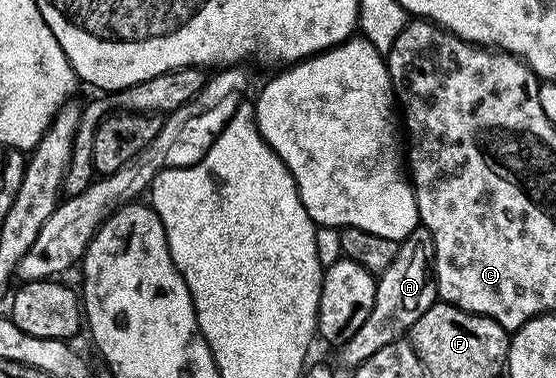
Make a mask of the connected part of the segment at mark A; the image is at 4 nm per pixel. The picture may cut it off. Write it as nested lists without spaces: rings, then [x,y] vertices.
[[[421,227],[414,229],[412,235],[408,235],[406,240],[399,244],[396,259],[392,259],[392,267],[385,269],[377,278],[377,282],[376,303],[372,307],[372,315],[368,315],[364,327],[360,327],[360,331],[356,331],[356,335],[352,335],[352,339],[343,343],[340,349],[380,351],[380,347],[388,347],[388,343],[409,334],[416,319],[420,319],[420,315],[424,315],[424,311],[428,311],[428,307],[432,307],[439,300],[438,283],[434,279],[434,244],[430,232]]]

